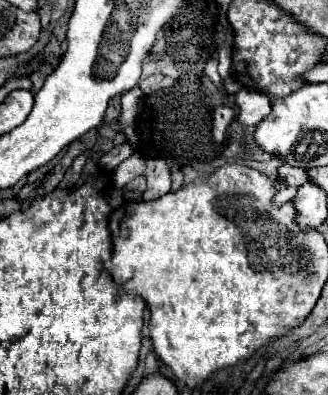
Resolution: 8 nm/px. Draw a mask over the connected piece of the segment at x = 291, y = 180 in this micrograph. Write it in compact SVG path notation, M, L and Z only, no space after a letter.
M282 165L278 169L278 179L284 181L286 185L298 185L300 187L304 181L310 181L310 175L306 169L294 169L290 165Z

